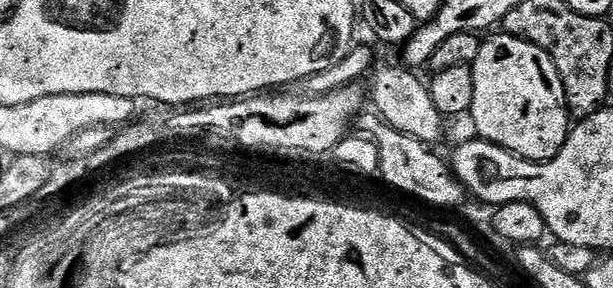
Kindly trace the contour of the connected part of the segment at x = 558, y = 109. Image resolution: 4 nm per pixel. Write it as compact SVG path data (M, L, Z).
M498 35L480 43L475 63L470 65L473 74L473 102L469 120L475 123L474 135L490 144L501 146L523 160L551 160L563 149L569 131L567 91L561 74L557 74L557 66L553 66L553 58L549 58L545 50L533 46L528 40L520 40L517 36Z

